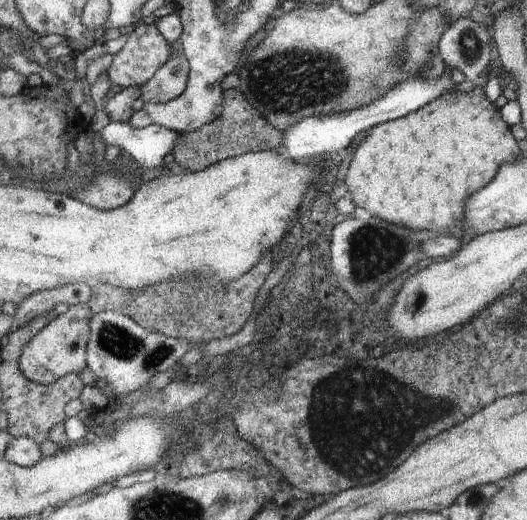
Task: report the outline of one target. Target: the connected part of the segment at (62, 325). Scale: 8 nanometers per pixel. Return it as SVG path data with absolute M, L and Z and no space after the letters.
M78 303L70 305L63 315L49 320L48 324L24 345L18 361L20 372L39 385L52 384L67 374L79 374L87 366L85 358L89 337L88 323L93 314L87 304Z

